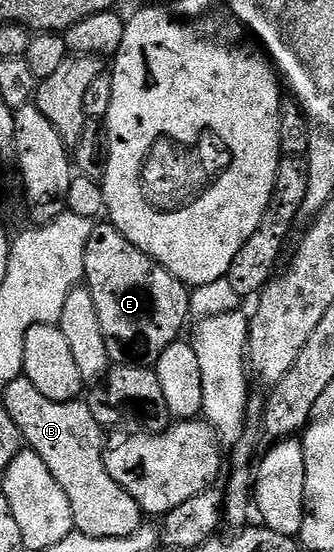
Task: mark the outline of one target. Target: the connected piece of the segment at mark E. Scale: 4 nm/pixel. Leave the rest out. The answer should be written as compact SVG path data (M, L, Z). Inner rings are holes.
M110 223L96 224L93 235L89 235L89 243L85 247L85 271L83 276L85 278L85 288L93 295L93 305L97 307L97 319L101 319L101 335L105 335L105 347L109 351L109 359L112 363L117 365L145 365L154 367L157 359L161 359L161 351L165 351L165 347L169 347L174 341L180 340L183 329L183 324L189 320L190 297L188 286L183 282L178 281L169 270L161 267L157 262L148 255L142 253L137 247L133 247L133 243L129 243L129 239L125 239L125 235L121 235L121 231L117 231L115 226Z

